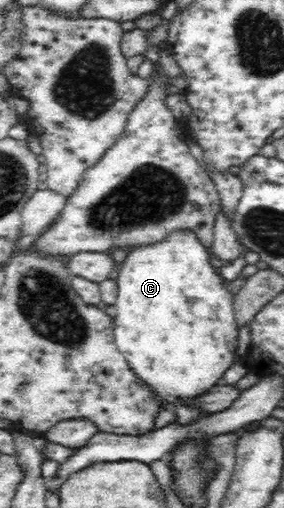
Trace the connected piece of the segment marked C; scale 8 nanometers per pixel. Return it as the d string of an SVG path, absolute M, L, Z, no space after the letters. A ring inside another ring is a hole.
M183 229L173 232L167 239L161 240L161 242L155 242L155 244L147 244L147 246L141 246L141 248L133 247L131 254L127 256L127 260L123 262L123 266L119 266L118 273L115 280L117 281L118 294L115 306L115 331L114 331L114 344L125 355L128 365L133 369L133 372L137 373L137 378L143 380L154 392L157 400L162 402L164 407L168 407L175 413L175 424L182 424L183 426L189 426L197 420L206 415L199 409L193 409L189 407L187 403L183 403L183 400L189 400L189 398L197 398L201 394L205 394L211 386L215 386L221 380L221 376L229 370L229 367L234 363L234 359L237 357L235 350L237 350L237 335L238 326L237 319L233 315L233 300L231 300L231 294L227 292L227 287L223 284L223 277L219 276L213 266L209 264L209 252L203 248L200 240L197 239L197 234L185 231Z

